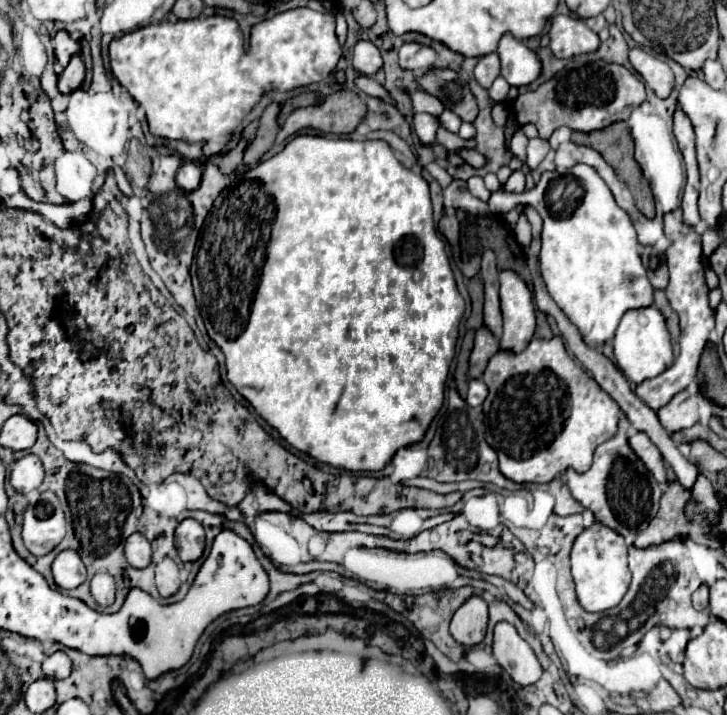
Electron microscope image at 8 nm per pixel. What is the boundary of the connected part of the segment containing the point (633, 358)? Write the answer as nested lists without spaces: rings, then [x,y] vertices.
[[[655,307],[627,311],[617,327],[613,349],[615,349],[615,359],[619,369],[627,379],[631,379],[637,385],[645,379],[657,377],[673,363],[673,345],[669,339],[669,331],[665,327],[663,315]]]

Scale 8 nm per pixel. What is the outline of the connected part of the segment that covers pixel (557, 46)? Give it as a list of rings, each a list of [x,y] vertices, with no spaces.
[[[555,15],[551,19],[551,51],[559,59],[569,59],[581,53],[593,53],[599,49],[599,35],[593,33],[585,21],[571,15]]]

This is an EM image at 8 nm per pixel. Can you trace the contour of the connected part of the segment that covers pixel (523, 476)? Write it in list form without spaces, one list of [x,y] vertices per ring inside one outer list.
[[[561,337],[533,339],[521,353],[495,353],[481,379],[489,387],[489,395],[483,403],[485,441],[497,453],[501,473],[515,483],[549,483],[567,467],[585,473],[591,467],[595,447],[615,435],[621,413],[619,405],[581,369],[581,365],[573,361],[573,357],[569,357]]]

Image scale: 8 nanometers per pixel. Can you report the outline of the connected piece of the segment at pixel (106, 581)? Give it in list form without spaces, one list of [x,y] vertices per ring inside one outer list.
[[[97,573],[91,579],[91,595],[99,605],[111,605],[115,601],[115,579],[109,573]]]

